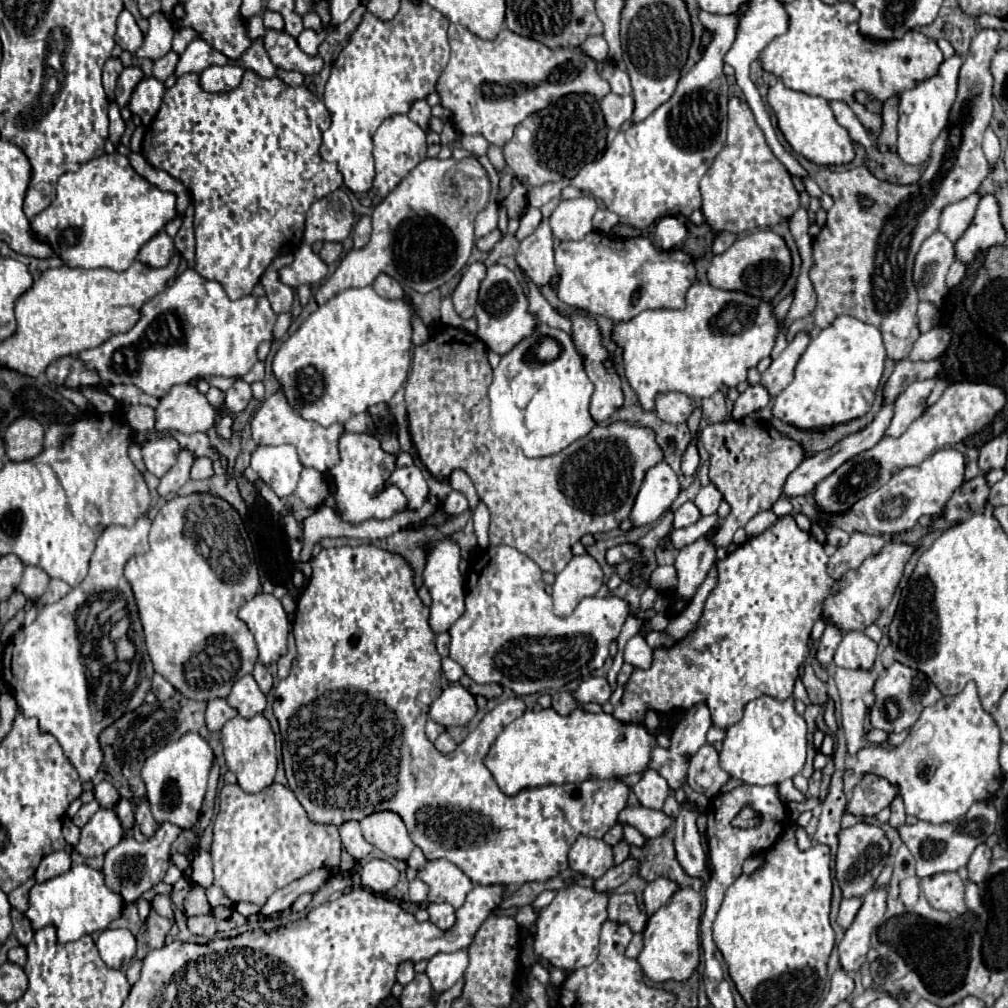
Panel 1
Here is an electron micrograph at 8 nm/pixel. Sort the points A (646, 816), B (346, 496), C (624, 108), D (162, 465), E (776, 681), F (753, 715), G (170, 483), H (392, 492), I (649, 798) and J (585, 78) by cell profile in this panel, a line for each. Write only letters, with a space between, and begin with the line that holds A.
A
B H
C
D
E
F
G
I
J

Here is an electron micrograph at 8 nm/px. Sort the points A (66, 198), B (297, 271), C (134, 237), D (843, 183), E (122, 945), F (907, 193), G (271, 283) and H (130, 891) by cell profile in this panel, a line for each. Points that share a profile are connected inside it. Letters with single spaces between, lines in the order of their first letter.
A C
B
D F
E
G
H

